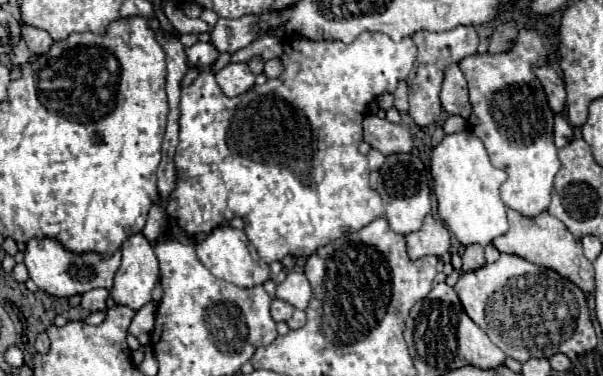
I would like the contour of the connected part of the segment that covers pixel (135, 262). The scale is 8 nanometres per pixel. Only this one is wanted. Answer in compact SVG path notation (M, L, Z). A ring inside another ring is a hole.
M136 234L122 244L122 266L114 276L110 296L116 304L140 310L152 300L152 288L158 284L160 270L150 242Z

